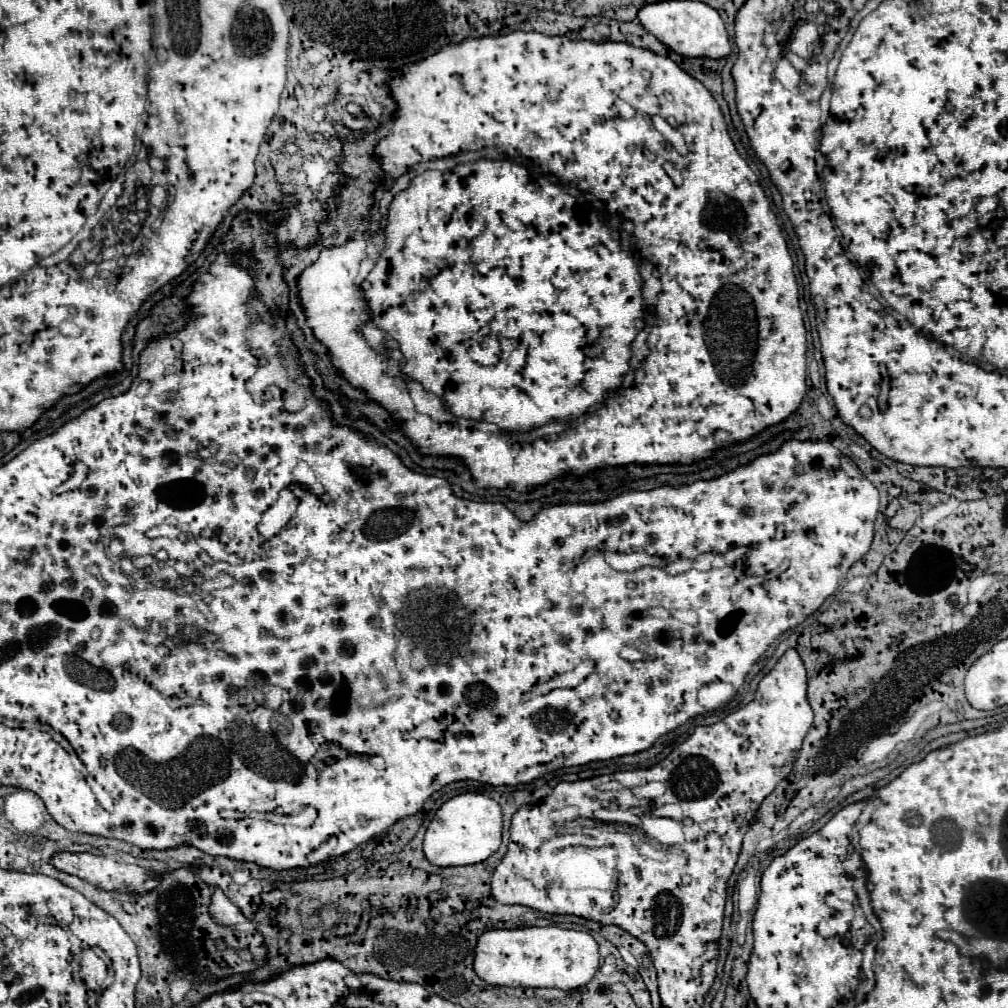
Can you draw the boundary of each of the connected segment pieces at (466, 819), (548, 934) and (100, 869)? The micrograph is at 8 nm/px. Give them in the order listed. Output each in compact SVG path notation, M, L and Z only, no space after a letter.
M459 794L447 800L431 820L425 840L423 852L425 858L435 866L467 866L487 860L501 846L501 828L503 814L495 800L483 794Z
M515 928L481 934L475 948L476 974L488 984L506 987L561 988L585 986L599 968L599 946L591 934L579 930Z
M61 852L53 856L53 866L105 890L147 892L149 888L157 886L157 878L149 878L145 868L135 864L117 864L113 858L95 854Z

